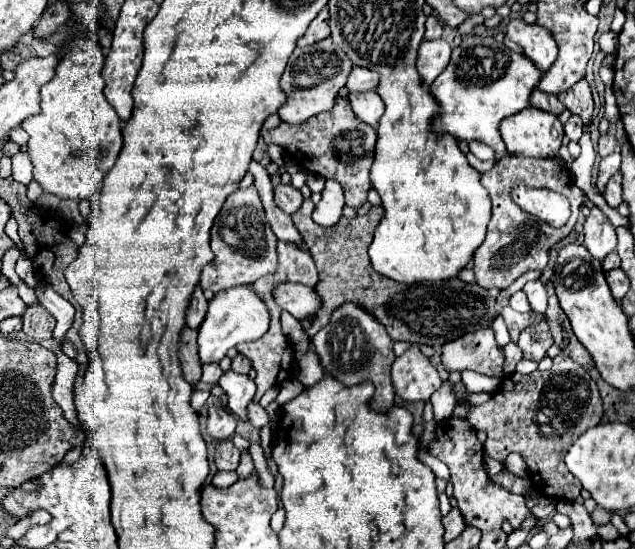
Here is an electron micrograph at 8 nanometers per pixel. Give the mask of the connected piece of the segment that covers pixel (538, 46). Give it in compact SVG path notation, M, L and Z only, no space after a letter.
M511 19L505 33L511 41L523 47L525 55L539 67L547 71L557 59L557 43L551 39L551 33L539 25L527 25L521 19Z

